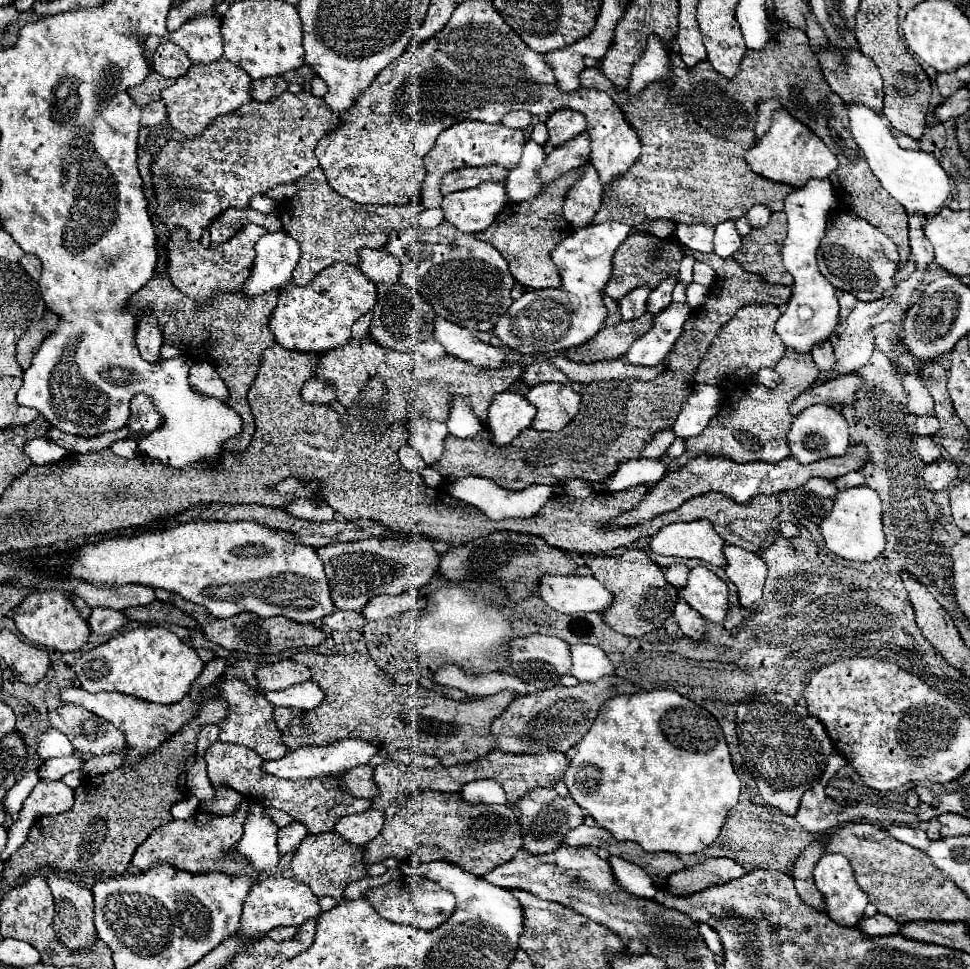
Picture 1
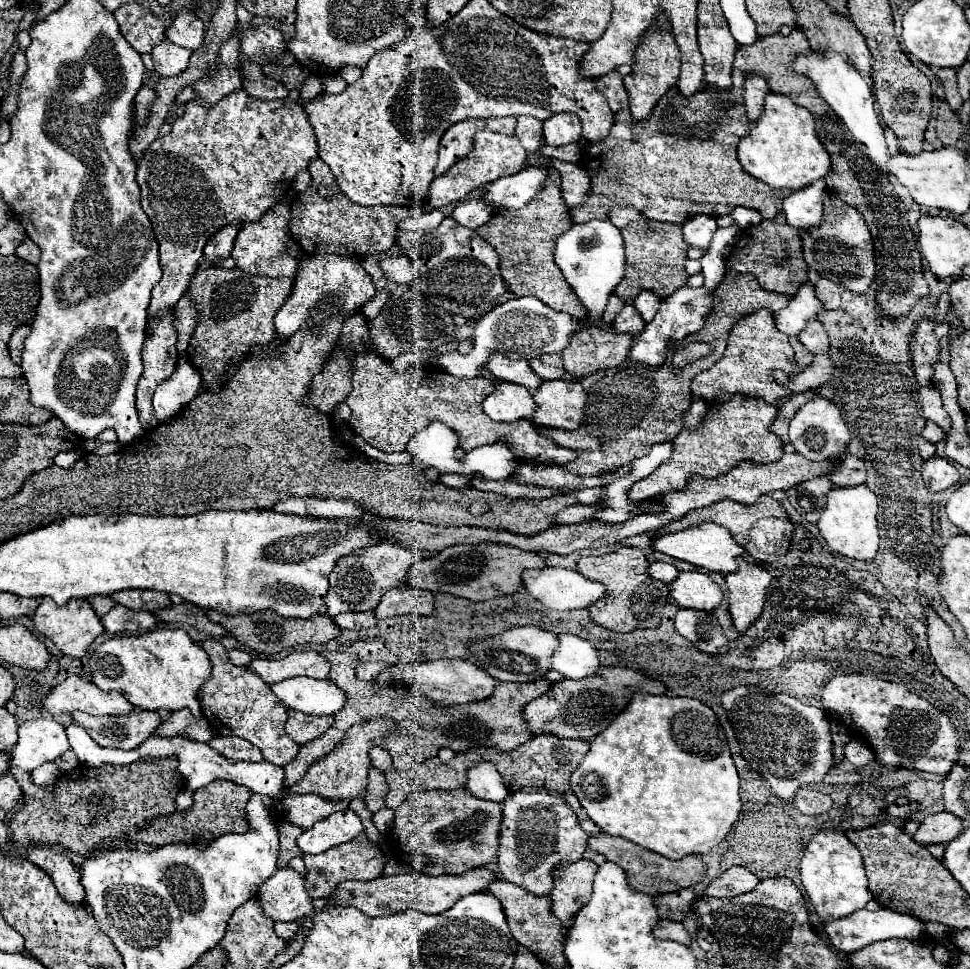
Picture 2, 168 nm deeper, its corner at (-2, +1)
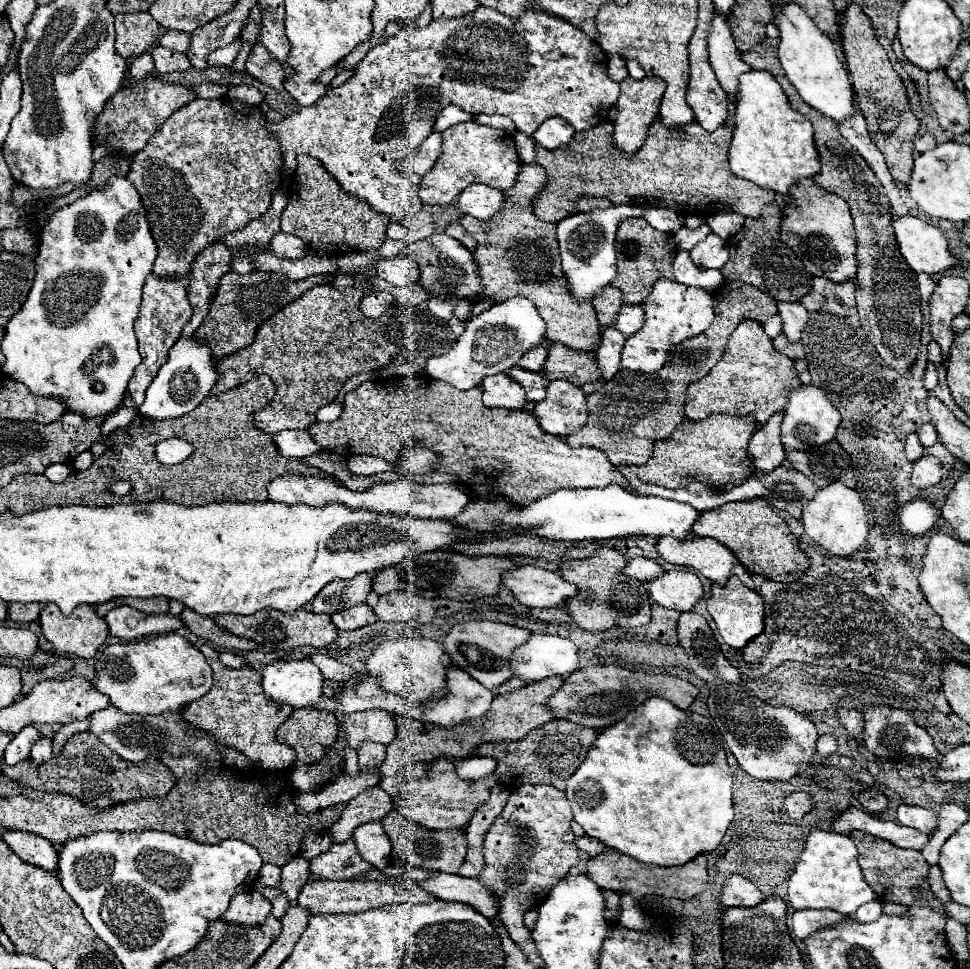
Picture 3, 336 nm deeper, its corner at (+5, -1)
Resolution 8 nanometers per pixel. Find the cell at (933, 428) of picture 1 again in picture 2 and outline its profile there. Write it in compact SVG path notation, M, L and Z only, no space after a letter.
M926 422L926 426L924 426L924 430L922 430L922 436L926 438L926 440L930 440L932 444L936 444L936 442L940 442L940 440L944 440L944 436L946 436L946 432L938 426L938 424L934 424L934 422Z

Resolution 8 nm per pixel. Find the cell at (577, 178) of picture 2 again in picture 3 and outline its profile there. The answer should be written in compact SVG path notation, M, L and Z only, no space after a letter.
M515 132L513 138L515 138L517 152L519 152L521 160L523 160L523 162L533 162L533 160L535 160L535 150L533 150L533 148L535 148L535 140L533 140L531 136L523 134L523 132Z

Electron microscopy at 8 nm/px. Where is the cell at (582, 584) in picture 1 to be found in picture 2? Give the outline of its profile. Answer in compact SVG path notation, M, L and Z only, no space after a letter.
M540 568L524 570L522 580L526 590L550 610L582 610L598 602L606 590L600 582L584 578L576 570Z

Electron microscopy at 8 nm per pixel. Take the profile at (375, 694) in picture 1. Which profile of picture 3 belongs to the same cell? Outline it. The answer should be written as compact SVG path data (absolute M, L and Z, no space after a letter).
M549 678L549 680L535 682L535 684L527 684L509 696L495 696L491 710L485 716L481 716L477 720L467 720L451 730L435 726L435 724L411 720L411 718L397 714L395 716L397 718L397 736L387 746L387 756L379 770L383 776L393 776L399 770L403 770L405 766L411 766L417 762L429 762L429 760L435 760L445 754L451 758L471 758L475 748L485 742L521 740L521 738L525 738L525 734L529 730L553 720L549 698L553 696L553 692L557 692L561 688L561 684L565 684L565 680L567 678Z

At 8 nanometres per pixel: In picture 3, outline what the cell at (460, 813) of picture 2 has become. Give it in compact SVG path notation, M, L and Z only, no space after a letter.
M391 810L391 814L387 814L383 818L383 826L393 844L391 864L399 864L405 868L423 868L423 870L437 870L437 872L447 872L447 874L459 874L459 868L461 868L461 864L465 860L465 852L467 852L465 832L427 830L423 826L411 824L397 810Z

